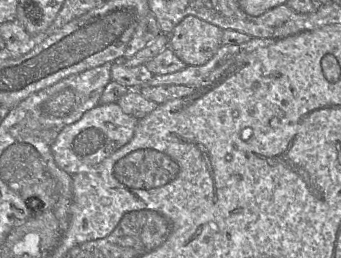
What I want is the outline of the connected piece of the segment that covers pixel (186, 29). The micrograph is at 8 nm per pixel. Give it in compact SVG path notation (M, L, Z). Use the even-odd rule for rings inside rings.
M186 16L169 35L168 47L186 66L207 63L222 45L223 30L195 16Z

